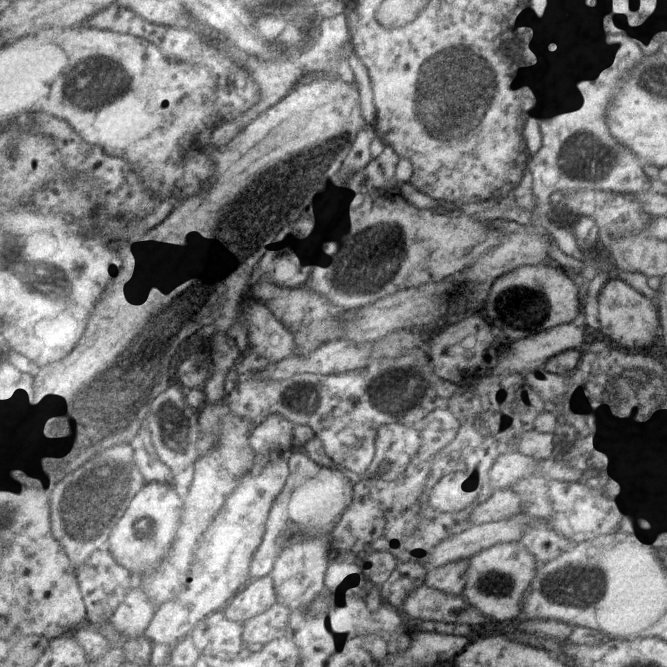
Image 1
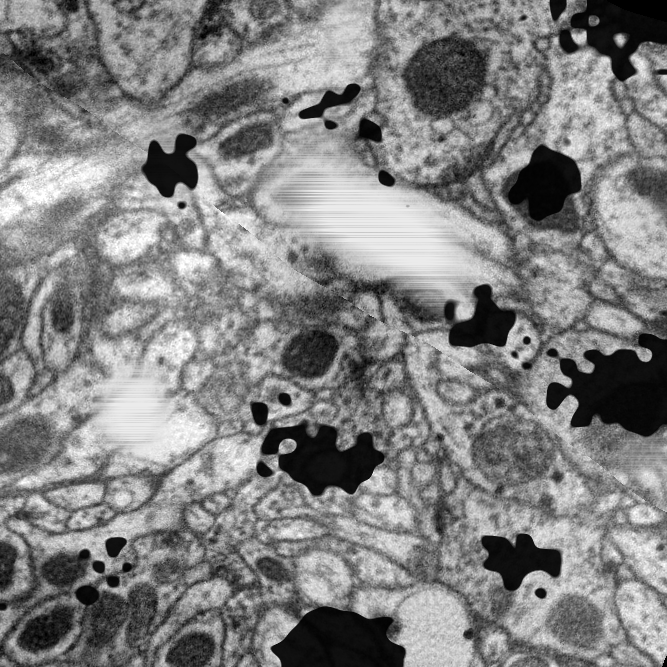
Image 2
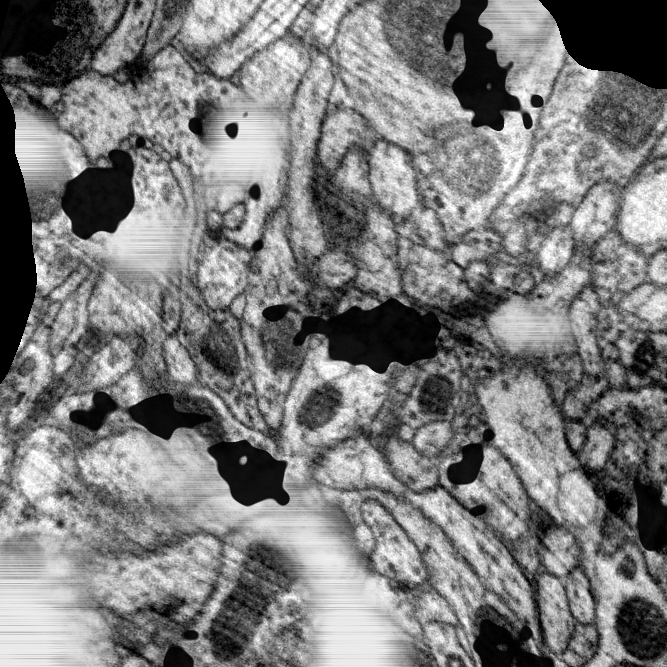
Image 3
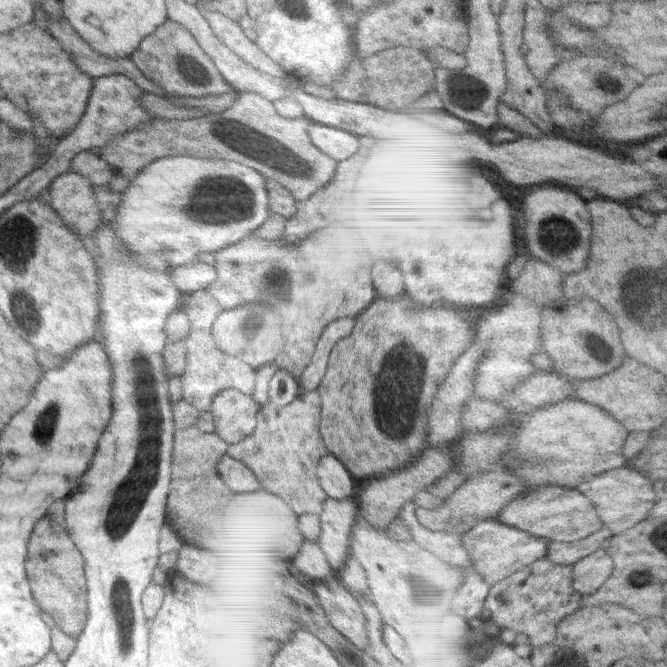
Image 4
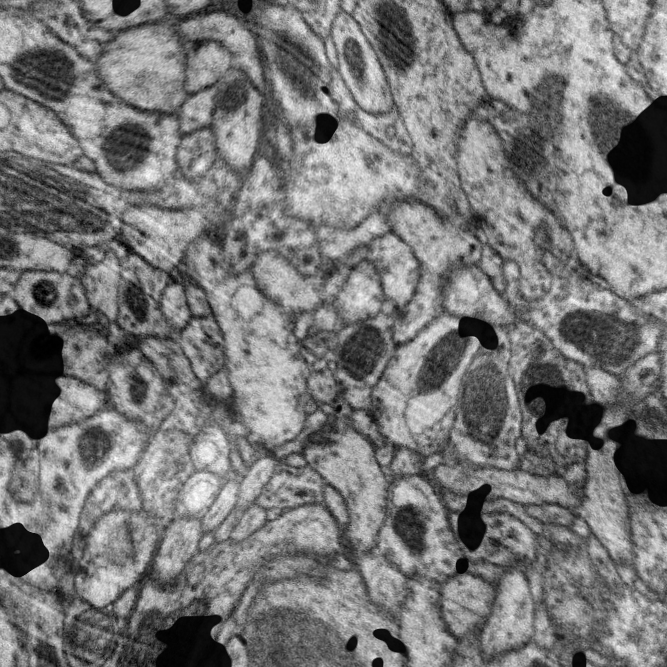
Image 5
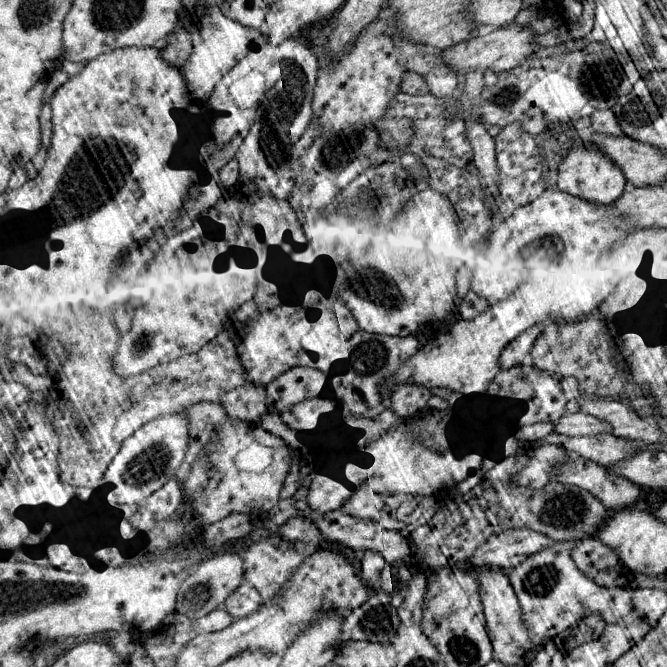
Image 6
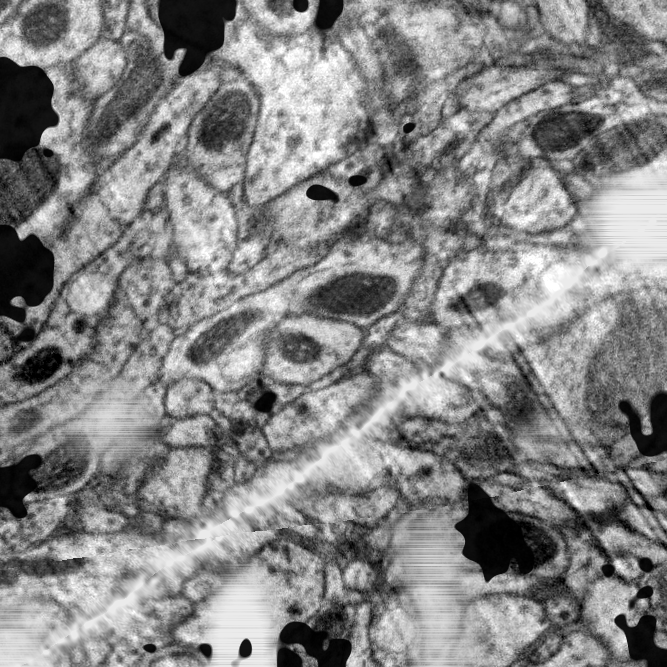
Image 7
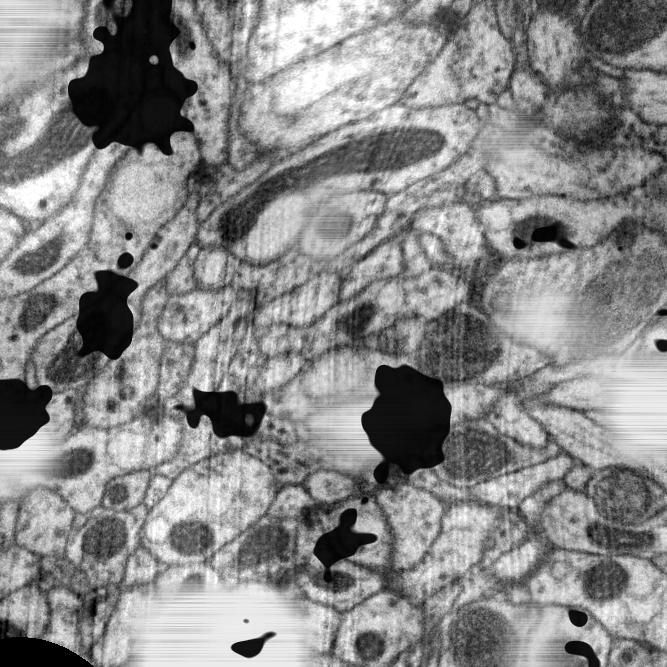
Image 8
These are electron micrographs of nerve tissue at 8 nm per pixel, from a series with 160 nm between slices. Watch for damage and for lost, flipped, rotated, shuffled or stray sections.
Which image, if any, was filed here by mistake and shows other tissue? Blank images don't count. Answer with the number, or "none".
4

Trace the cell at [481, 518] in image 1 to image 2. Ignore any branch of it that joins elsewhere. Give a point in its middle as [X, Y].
[395, 513]

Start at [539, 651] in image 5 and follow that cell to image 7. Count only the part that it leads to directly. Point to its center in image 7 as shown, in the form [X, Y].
[634, 156]

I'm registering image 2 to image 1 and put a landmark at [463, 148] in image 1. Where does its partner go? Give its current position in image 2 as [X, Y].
[428, 129]

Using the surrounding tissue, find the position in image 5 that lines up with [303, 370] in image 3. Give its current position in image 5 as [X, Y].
[465, 382]

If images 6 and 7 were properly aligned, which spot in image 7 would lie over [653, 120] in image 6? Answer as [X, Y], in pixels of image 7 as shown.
[602, 173]

